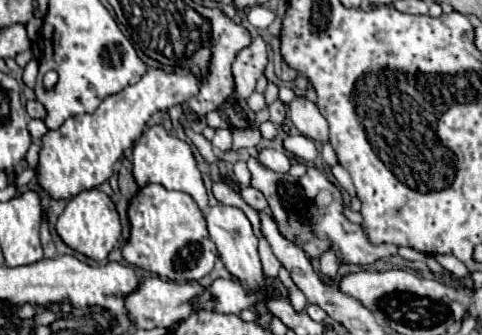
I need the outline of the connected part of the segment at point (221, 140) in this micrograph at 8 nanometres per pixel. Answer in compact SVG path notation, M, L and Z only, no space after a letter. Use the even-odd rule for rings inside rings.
M218 130L218 132L214 134L214 138L212 138L212 144L214 144L216 148L220 148L222 152L230 150L230 148L232 148L232 134L230 134L230 130Z

